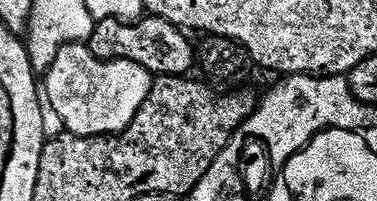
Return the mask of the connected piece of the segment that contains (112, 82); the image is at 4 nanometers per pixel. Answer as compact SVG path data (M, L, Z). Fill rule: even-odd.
M87 43L67 44L58 50L54 66L45 73L44 96L49 109L64 122L69 135L94 137L124 132L145 104L153 73L129 60L99 60Z

